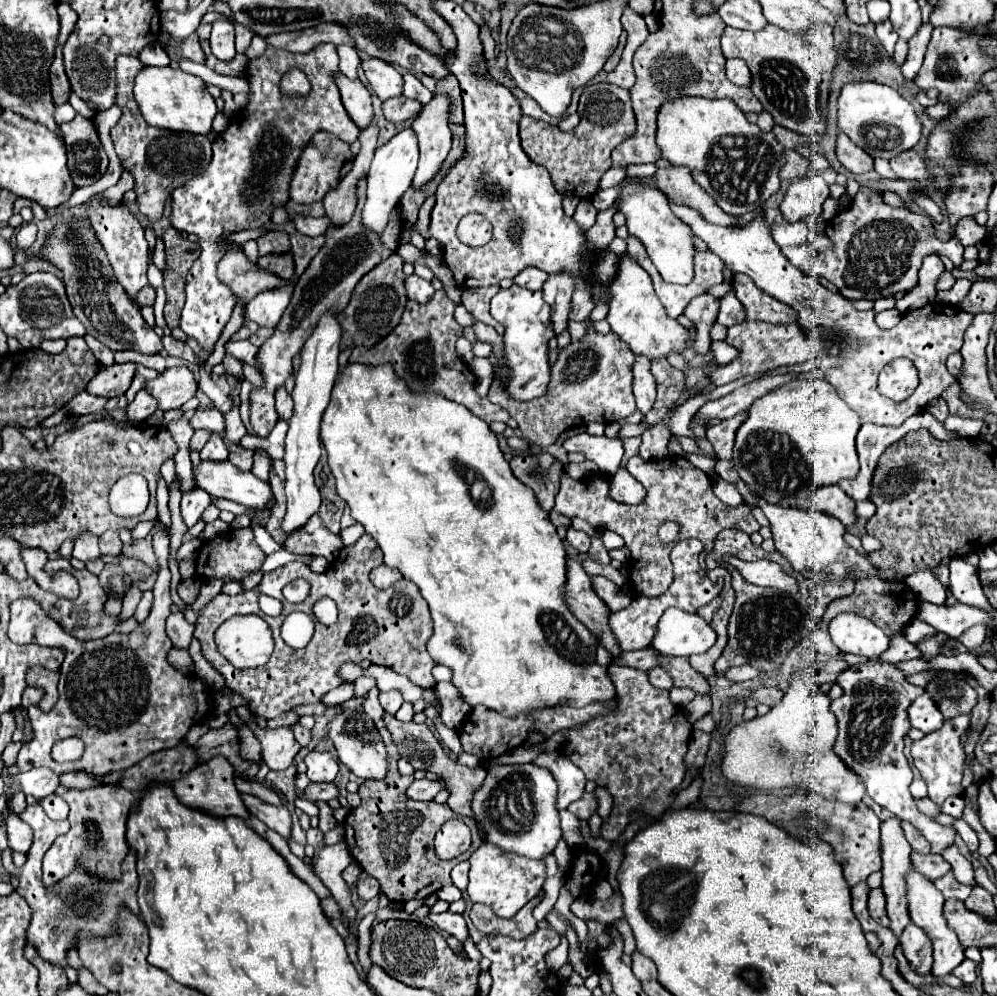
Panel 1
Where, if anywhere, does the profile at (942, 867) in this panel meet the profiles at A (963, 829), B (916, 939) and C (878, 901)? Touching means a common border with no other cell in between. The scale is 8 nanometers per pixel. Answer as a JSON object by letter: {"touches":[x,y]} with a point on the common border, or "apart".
{"A":"apart","B":"apart","C":"apart"}

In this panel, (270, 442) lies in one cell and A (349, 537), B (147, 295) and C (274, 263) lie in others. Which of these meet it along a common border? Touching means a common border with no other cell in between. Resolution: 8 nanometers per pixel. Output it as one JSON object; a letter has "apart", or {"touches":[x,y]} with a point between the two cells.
{"A":"apart","B":"apart","C":"apart"}

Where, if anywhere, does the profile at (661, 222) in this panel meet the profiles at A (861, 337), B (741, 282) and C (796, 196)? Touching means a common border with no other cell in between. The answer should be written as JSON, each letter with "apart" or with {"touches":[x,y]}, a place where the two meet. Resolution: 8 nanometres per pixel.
{"A":{"touches":[680,219]},"B":"apart","C":"apart"}

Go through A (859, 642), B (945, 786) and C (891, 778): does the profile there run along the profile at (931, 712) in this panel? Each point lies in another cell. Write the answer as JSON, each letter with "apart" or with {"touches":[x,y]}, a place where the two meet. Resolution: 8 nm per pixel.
{"A":"apart","B":{"touches":[936,729]},"C":{"touches":[909,706]}}

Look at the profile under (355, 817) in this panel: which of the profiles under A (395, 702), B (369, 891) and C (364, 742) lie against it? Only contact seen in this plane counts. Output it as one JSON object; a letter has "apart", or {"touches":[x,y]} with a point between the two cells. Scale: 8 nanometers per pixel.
{"A":{"touches":[379,703]},"B":{"touches":[375,879]},"C":{"touches":[383,744]}}

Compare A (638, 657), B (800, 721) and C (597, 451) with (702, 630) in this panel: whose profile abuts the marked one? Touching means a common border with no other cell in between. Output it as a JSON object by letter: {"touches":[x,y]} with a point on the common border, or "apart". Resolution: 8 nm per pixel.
{"A":{"touches":[655,649]},"B":"apart","C":"apart"}

